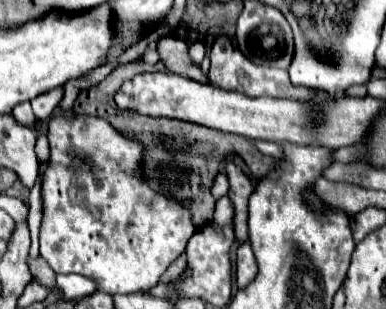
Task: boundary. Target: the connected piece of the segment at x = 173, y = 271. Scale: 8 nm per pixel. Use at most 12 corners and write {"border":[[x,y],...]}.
{"border":[[185,254],[179,256],[163,274],[161,282],[175,280],[187,266]]}

